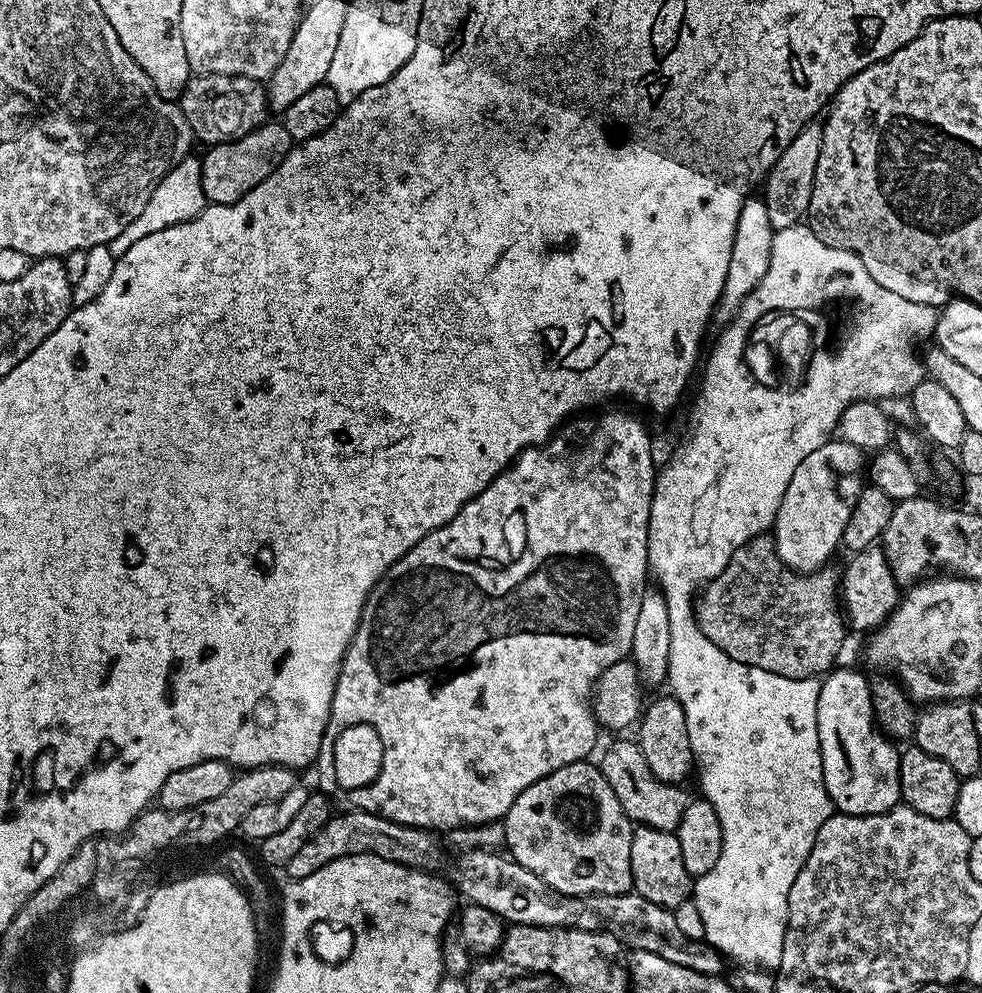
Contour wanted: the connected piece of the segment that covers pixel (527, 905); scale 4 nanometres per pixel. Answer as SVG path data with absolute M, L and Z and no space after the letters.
M472 846L464 851L468 852L461 854L460 861L456 864L456 873L450 876L451 883L463 897L467 897L467 901L490 910L509 925L609 932L629 949L658 954L658 958L686 966L686 970L707 976L720 976L723 973L725 957L720 955L713 944L690 938L678 926L672 909L646 902L646 898L642 898L635 890L622 894L567 896L542 882L538 874L526 870L526 866L522 866L517 860L504 854L499 856L496 850Z

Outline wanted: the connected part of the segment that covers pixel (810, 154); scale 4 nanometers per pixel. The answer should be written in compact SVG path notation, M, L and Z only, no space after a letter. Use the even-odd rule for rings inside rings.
M819 123L807 124L800 133L782 150L778 162L770 169L763 181L762 199L766 214L770 214L770 226L775 230L794 226L807 217L810 198L814 190L814 170L818 170L818 154L822 150L823 127Z

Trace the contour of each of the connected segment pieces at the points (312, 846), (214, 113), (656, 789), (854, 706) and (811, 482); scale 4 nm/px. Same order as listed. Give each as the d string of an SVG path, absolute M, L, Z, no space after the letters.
M337 811L306 842L294 858L286 865L287 879L298 880L307 878L322 866L330 866L338 858L346 858L354 854L374 854L378 858L386 858L390 862L405 864L408 868L423 868L425 870L440 870L444 864L444 848L436 841L437 833L427 828L415 828L399 824L393 820L387 820L379 816L377 812L350 812Z
M196 74L188 81L178 101L186 122L192 128L193 137L204 146L224 144L250 134L257 126L265 123L269 115L268 93L263 83L245 76L226 74Z
M616 738L598 760L600 773L610 782L610 790L618 794L618 802L622 802L622 810L633 825L675 832L682 810L688 805L689 793L684 793L685 789L679 784L667 784L654 778L650 766L646 766L646 758L640 753L639 743L620 739L624 738Z
M839 668L820 680L818 694L818 742L824 785L837 813L877 816L901 803L901 749L877 725L869 677L852 668Z
M839 438L829 440L818 446L814 454L802 458L794 478L790 478L790 486L786 486L786 494L782 494L782 506L778 506L776 515L774 552L780 563L807 574L831 561L828 559L835 554L836 547L841 547L846 522L850 522L854 504L866 486L865 481L860 481L863 468L865 471L865 452Z

